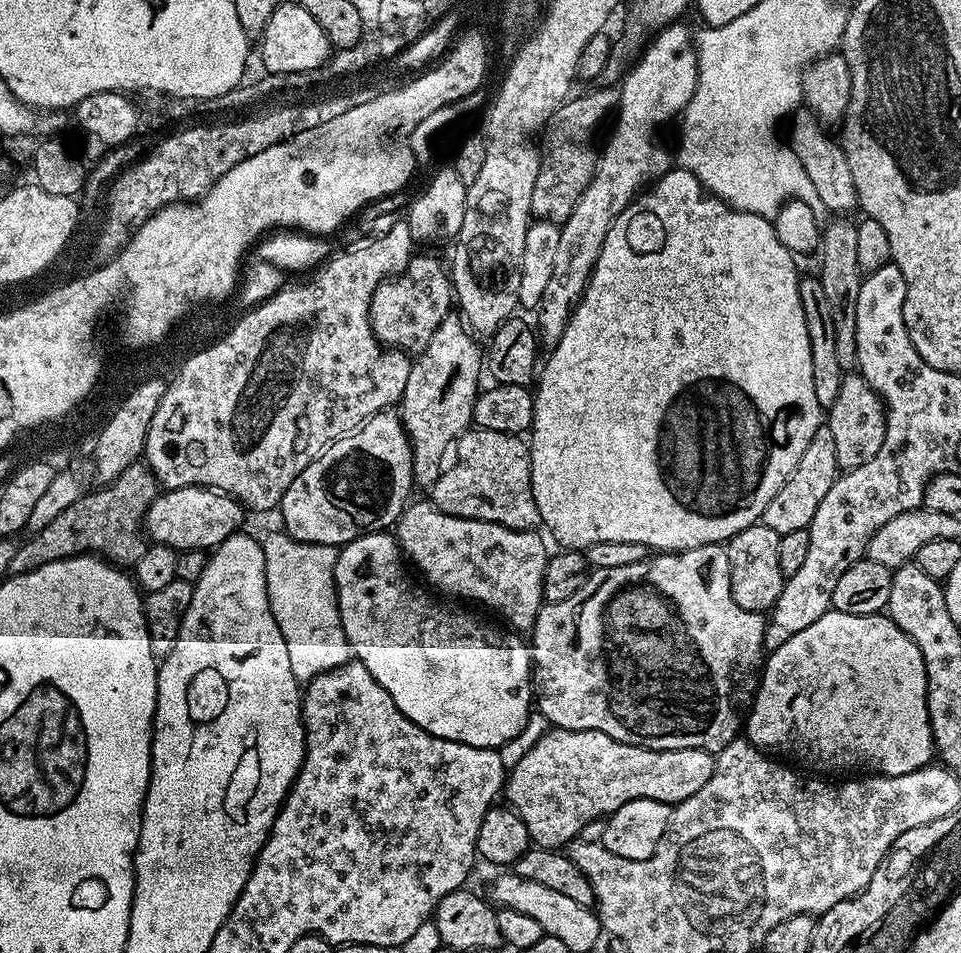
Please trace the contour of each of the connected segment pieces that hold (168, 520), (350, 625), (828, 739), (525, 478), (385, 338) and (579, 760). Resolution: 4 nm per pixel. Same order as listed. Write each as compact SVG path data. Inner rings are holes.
M169 488L161 491L154 503L148 507L143 527L146 529L147 539L157 544L165 544L177 550L211 550L245 527L244 515L246 509L235 496L226 496L210 488Z
M387 531L371 532L360 536L357 540L343 545L337 551L336 565L334 566L336 605L340 611L342 630L346 634L353 657L360 660L362 666L366 666L366 670L370 670L370 674L378 682L378 686L382 686L382 690L386 690L386 694L390 694L394 698L394 706L398 706L398 710L402 710L402 714L406 714L406 718L410 718L410 722L422 726L422 730L450 742L462 742L466 746L498 750L503 744L510 742L510 738L514 738L514 734L518 734L524 729L534 708L534 665L529 645L525 641L523 644L520 641L523 639L519 635L507 636L502 629L491 628L490 625L483 624L478 617L471 616L468 612L459 612L456 608L448 609L446 605L439 604L435 600L437 597L431 591L428 593L423 592L420 588L408 588L408 580L404 577L403 563L405 564L405 561L402 559L400 546L396 542L395 535L389 534Z
M829 610L826 614L822 614L822 618L818 618L818 622L814 622L812 625L806 626L806 630L794 634L794 638L790 638L790 642L782 642L782 646L771 649L767 653L760 674L760 687L757 688L755 697L746 713L746 739L761 750L781 748L784 752L801 752L808 760L825 760L828 764L869 764L872 767L869 769L878 769L879 775L882 776L910 774L919 768L929 767L934 760L934 745L932 727L928 717L928 679L922 650L918 650L914 641L887 614L859 616Z
M475 426L468 428L454 445L456 464L449 463L430 489L432 495L430 500L436 511L458 518L494 522L523 532L539 529L540 515L532 493L532 449L525 441L523 444L520 440L523 439L519 435L511 436L505 432L495 432Z
M413 255L406 268L396 277L384 281L371 298L371 328L381 345L410 354L419 354L433 337L434 331L448 317L454 304L449 271L430 256Z
M552 728L542 738L538 738L538 742L534 742L534 746L530 746L530 750L526 750L522 759L510 769L502 792L505 797L508 795L507 807L517 812L522 822L526 822L531 843L542 848L560 850L571 845L588 823L611 816L626 806L626 802L653 800L673 806L680 804L690 798L690 794L698 794L698 790L710 782L715 765L713 753L701 748L654 750L618 742L610 738L610 734L602 734L598 730Z

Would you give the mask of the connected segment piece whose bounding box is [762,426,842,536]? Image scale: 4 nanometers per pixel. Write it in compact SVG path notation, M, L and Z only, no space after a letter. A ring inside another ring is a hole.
M821 426L814 430L814 438L810 438L810 446L806 446L806 454L802 454L802 459L799 460L794 474L790 474L786 486L782 486L782 490L778 490L774 498L770 498L770 506L766 506L762 517L764 527L774 530L779 536L790 534L793 530L808 529L822 498L826 498L830 486L834 486L836 477L841 475L841 472L834 438L828 427Z

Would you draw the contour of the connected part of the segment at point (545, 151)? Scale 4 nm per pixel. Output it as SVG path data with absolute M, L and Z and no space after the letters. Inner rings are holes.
M596 87L600 88L593 92L584 92L581 96L573 95L565 100L544 125L538 182L534 182L532 195L533 217L563 224L566 218L570 218L570 210L574 210L578 198L594 178L598 148L592 145L592 135L595 134L600 120L607 118L608 111L610 116L618 104L615 87Z

